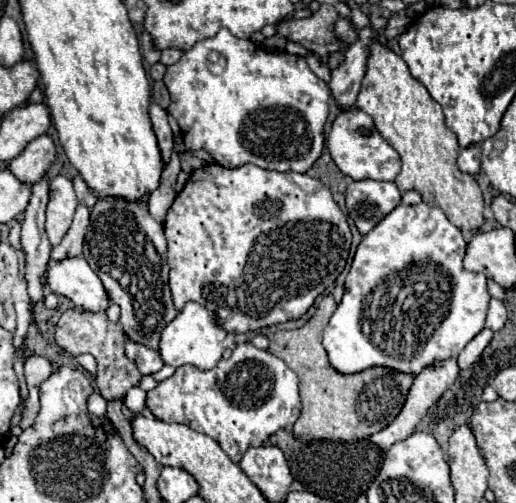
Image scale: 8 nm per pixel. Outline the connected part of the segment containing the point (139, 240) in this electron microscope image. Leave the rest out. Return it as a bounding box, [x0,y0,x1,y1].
[84,198,178,350]

